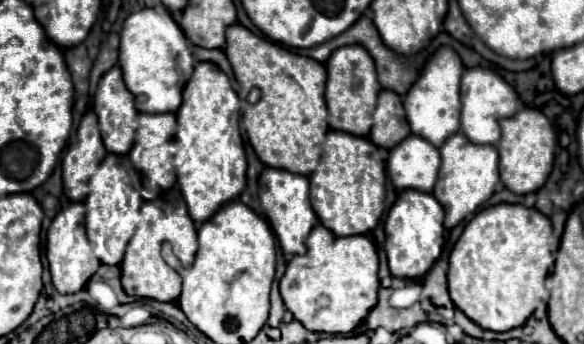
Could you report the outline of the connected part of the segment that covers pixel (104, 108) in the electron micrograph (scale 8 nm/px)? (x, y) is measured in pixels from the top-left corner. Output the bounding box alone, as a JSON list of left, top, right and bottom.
[94,65,138,155]

